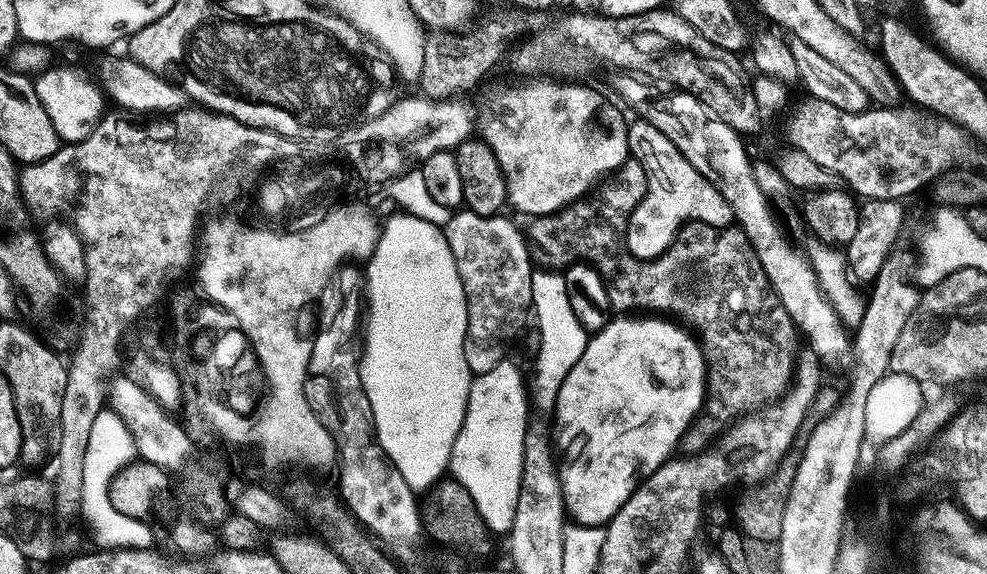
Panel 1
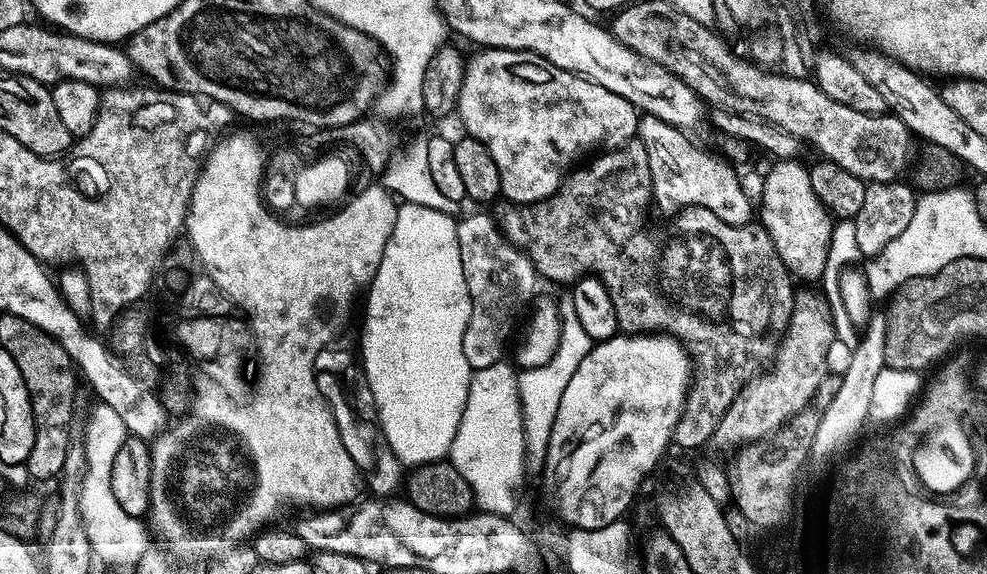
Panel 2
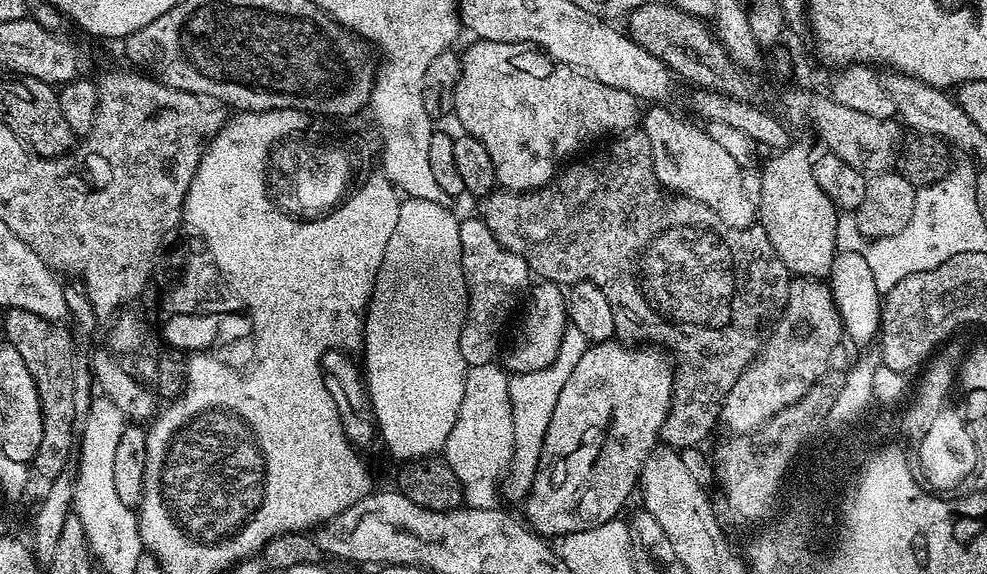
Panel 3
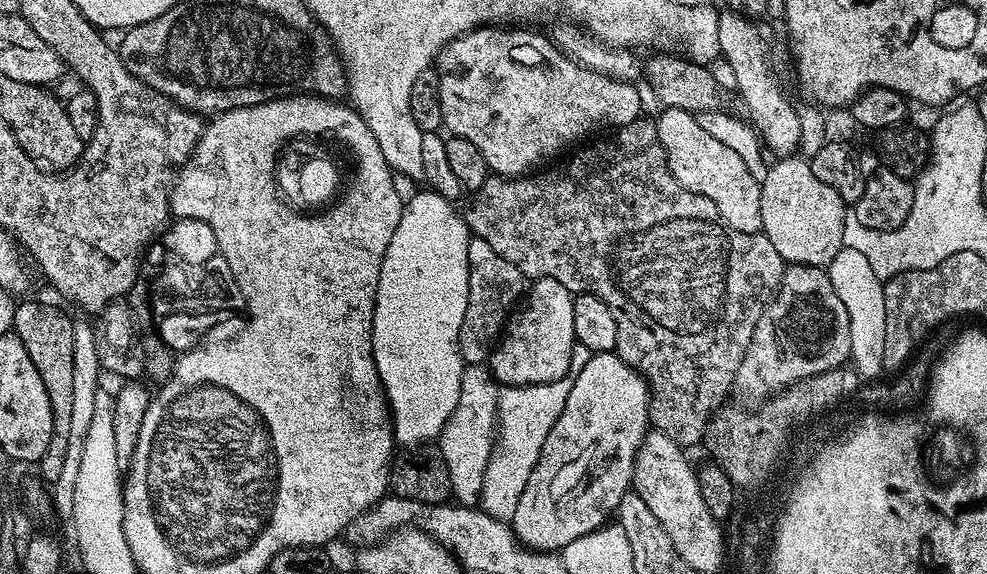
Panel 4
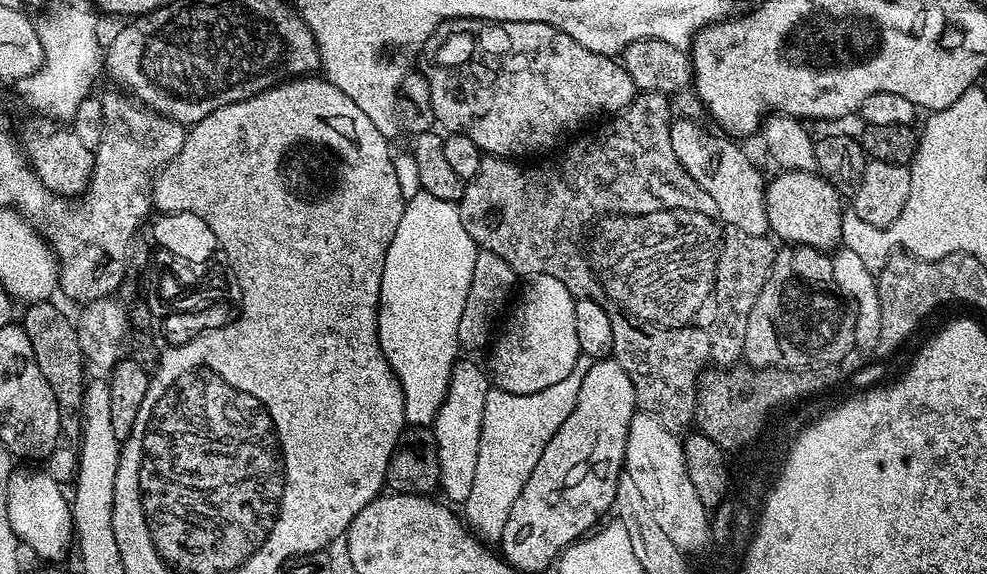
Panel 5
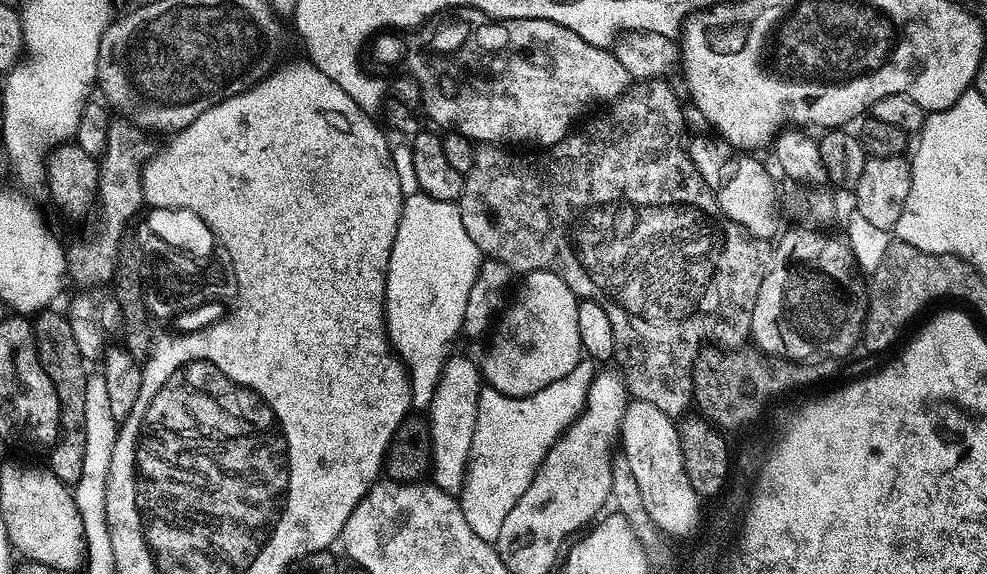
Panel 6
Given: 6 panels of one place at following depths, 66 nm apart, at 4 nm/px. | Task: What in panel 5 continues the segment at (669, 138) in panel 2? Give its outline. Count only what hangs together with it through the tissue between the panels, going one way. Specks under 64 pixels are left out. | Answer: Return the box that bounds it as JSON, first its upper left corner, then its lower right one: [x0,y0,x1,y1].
[670,119,770,236]

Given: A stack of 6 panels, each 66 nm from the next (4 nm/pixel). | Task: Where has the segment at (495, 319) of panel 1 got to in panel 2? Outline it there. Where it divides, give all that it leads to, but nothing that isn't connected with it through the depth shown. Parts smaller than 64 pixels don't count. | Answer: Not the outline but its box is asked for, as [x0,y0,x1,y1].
[457,210,538,370]

